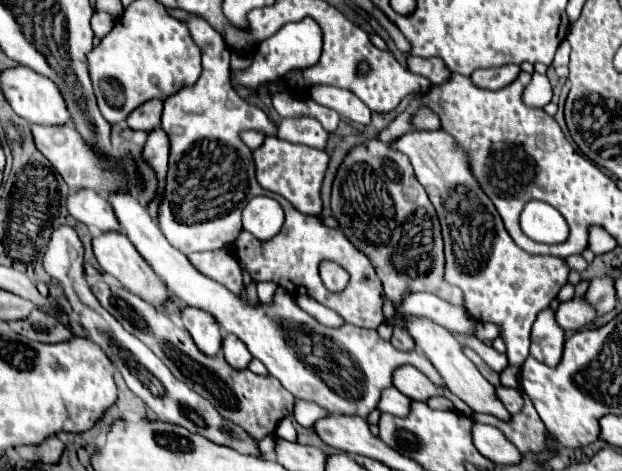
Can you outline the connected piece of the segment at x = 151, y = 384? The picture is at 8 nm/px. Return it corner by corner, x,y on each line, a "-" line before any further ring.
62,224
60,228
56,228
56,232
52,232
52,240
46,244
46,250
42,256
42,266
44,266
44,272
62,286
62,290
64,290
74,314
78,316
78,322
82,324
84,332
88,334
88,338
104,350
104,354
112,360
116,370
124,376
128,388
136,396
140,396
144,400
144,404
158,418
178,424
178,426
184,426
194,434
206,436
208,440
212,440
216,444
230,446
242,454
260,454
258,442
254,442
242,428
234,426
230,420
224,420
206,398
198,396
184,382
176,380
172,376
172,372
160,362
158,356
154,356
154,352
148,346
144,346
136,336
132,336
128,330
124,330
108,314
108,310
102,308
102,304
96,300
96,296
92,294
90,284
86,280
84,246
72,226

